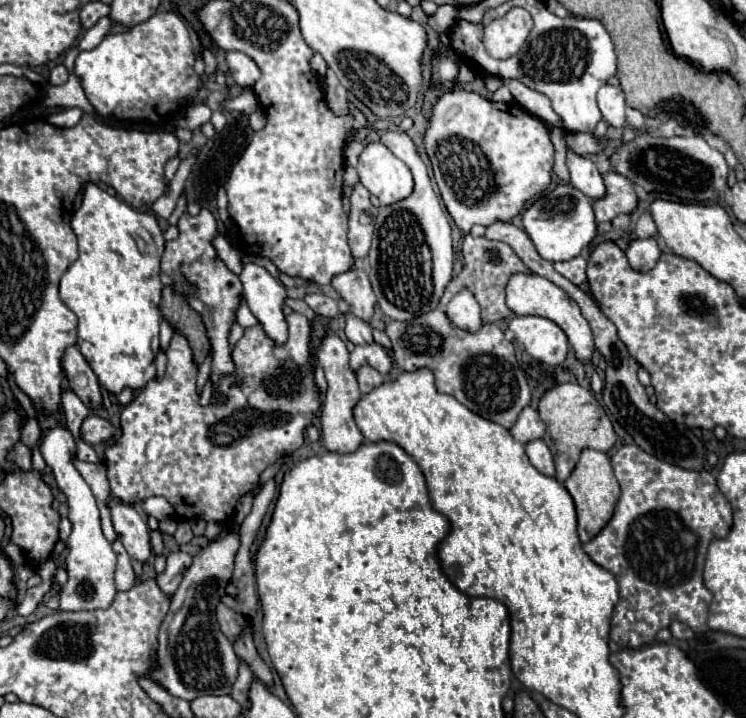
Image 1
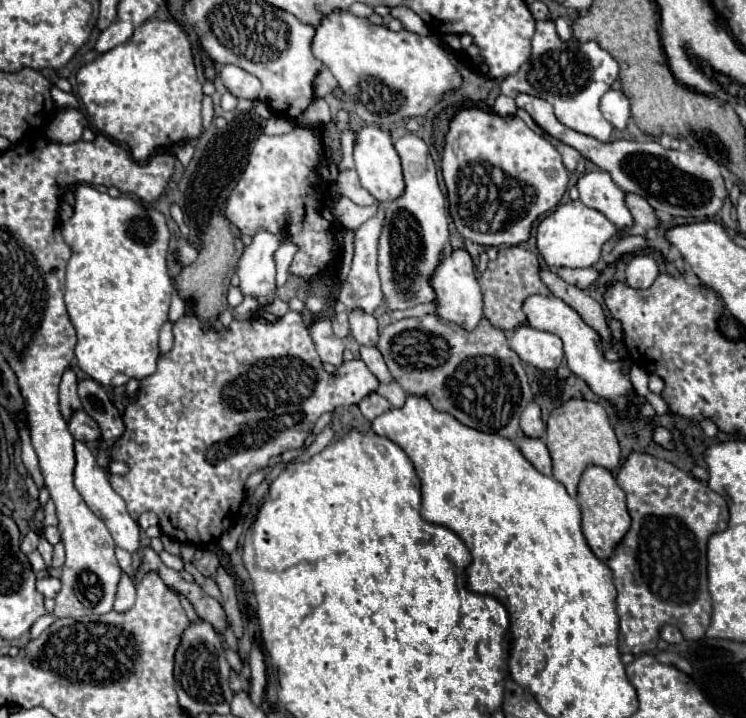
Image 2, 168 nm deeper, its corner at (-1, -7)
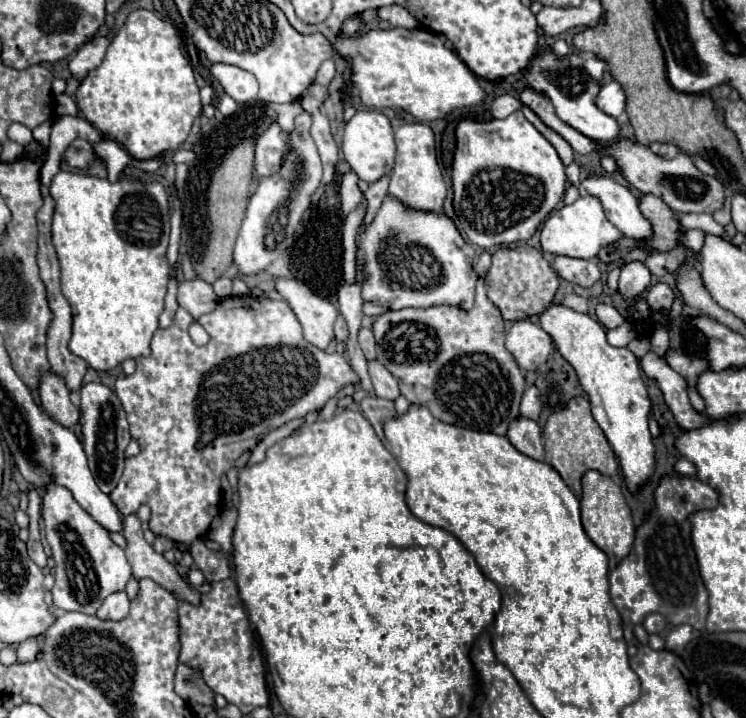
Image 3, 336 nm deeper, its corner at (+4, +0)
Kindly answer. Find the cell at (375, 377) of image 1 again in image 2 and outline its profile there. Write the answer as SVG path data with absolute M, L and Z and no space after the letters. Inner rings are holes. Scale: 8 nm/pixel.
M371 392L369 396L365 396L361 402L359 402L359 410L361 414L367 418L367 420L373 420L375 416L383 414L385 410L389 410L391 404L387 402L387 398L379 396L377 392Z

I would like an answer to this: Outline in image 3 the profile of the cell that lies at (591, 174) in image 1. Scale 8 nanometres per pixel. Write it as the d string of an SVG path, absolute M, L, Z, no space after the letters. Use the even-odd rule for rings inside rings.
M594 175L580 183L580 195L596 195L602 205L608 221L616 225L626 237L636 241L652 239L652 223L640 213L638 199L610 175Z

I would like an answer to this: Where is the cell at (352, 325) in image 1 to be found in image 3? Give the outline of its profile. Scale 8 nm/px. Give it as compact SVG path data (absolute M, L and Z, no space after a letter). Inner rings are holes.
M370 361L368 365L372 383L374 383L374 391L376 397L388 399L388 401L396 401L400 397L400 389L398 389L398 381L394 379L394 375L378 361Z

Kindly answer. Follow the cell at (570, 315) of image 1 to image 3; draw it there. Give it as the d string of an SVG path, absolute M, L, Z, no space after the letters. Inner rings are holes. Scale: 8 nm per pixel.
M550 305L540 315L540 327L554 339L562 357L574 367L578 381L590 399L592 415L618 457L626 487L636 493L656 469L656 449L648 429L650 397L642 381L636 355L626 347L612 347L598 321L564 305Z

